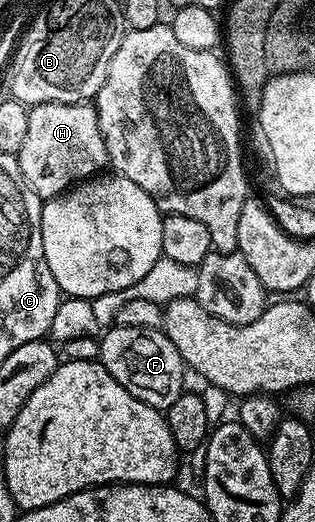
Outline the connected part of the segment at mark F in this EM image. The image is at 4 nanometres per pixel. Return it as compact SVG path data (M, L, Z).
M113 325L103 331L99 339L100 354L98 360L138 400L157 408L166 408L178 400L178 396L185 389L184 374L186 367L184 358L170 344L170 340L164 335L163 329L157 328L126 328Z

